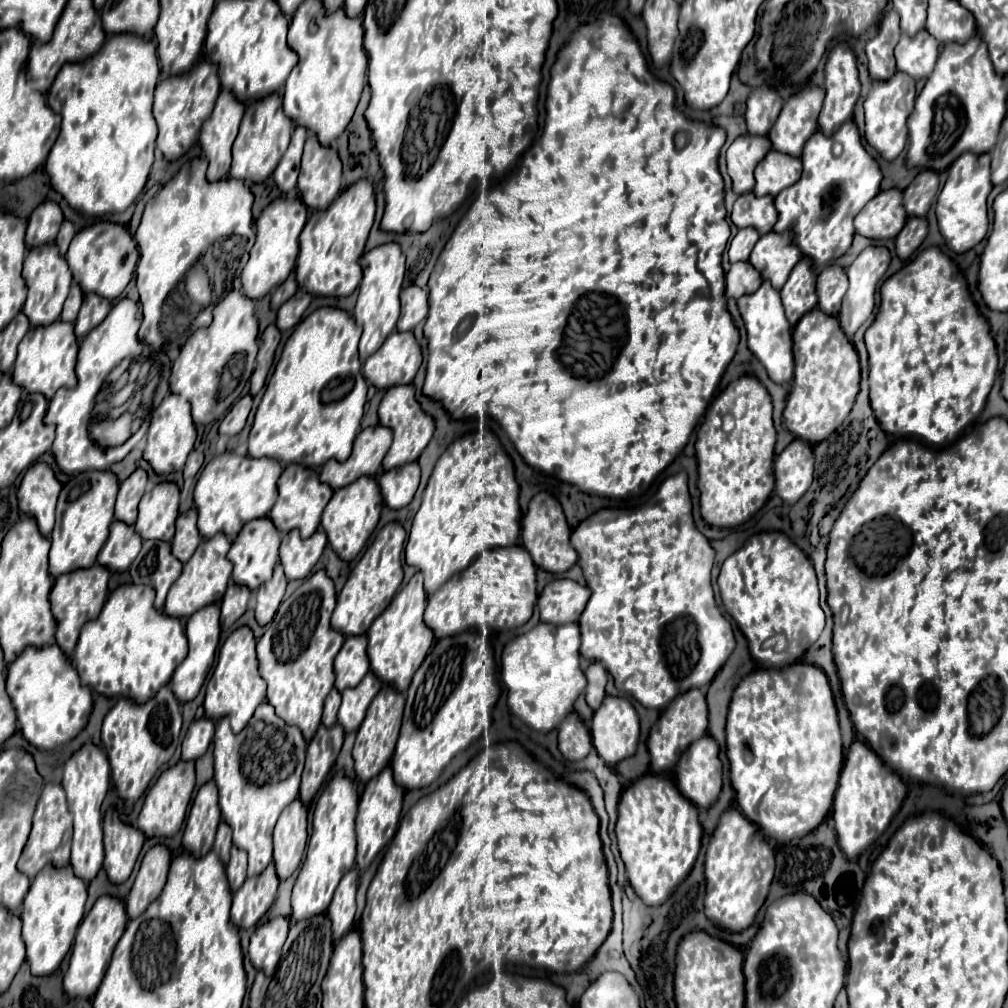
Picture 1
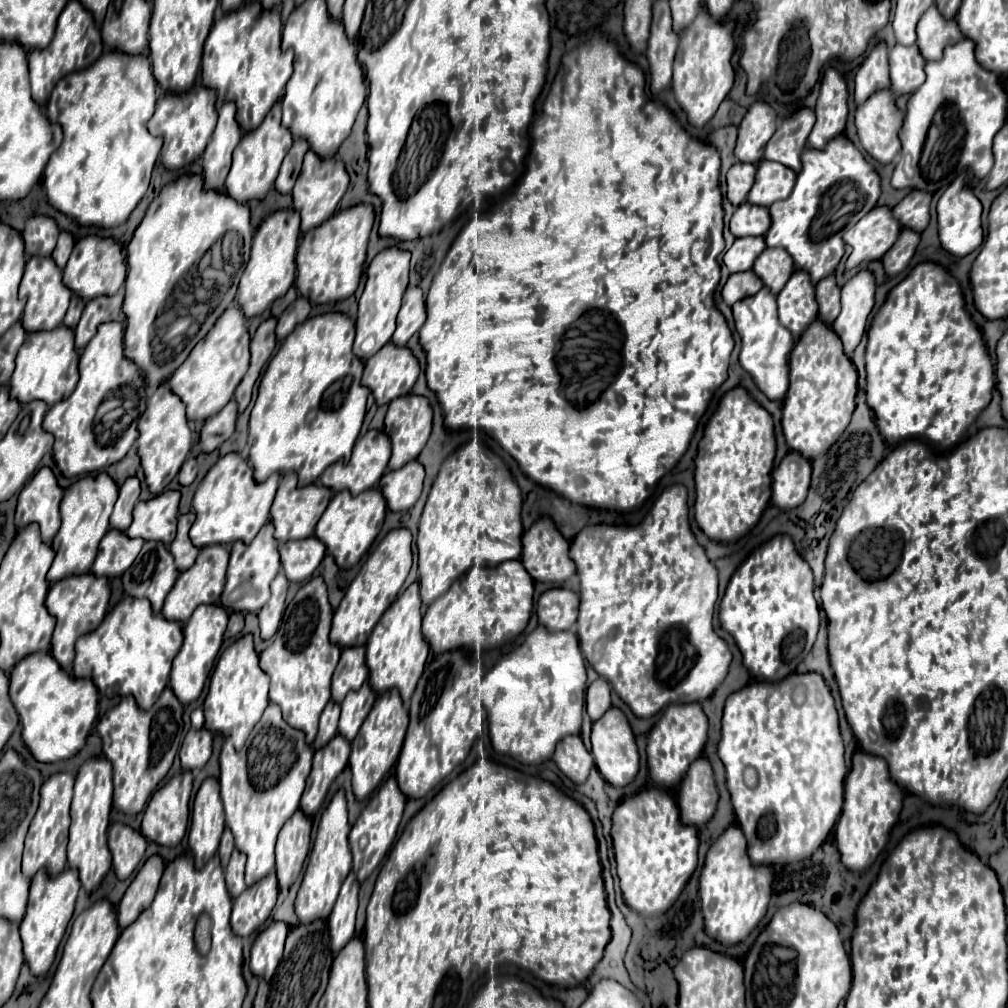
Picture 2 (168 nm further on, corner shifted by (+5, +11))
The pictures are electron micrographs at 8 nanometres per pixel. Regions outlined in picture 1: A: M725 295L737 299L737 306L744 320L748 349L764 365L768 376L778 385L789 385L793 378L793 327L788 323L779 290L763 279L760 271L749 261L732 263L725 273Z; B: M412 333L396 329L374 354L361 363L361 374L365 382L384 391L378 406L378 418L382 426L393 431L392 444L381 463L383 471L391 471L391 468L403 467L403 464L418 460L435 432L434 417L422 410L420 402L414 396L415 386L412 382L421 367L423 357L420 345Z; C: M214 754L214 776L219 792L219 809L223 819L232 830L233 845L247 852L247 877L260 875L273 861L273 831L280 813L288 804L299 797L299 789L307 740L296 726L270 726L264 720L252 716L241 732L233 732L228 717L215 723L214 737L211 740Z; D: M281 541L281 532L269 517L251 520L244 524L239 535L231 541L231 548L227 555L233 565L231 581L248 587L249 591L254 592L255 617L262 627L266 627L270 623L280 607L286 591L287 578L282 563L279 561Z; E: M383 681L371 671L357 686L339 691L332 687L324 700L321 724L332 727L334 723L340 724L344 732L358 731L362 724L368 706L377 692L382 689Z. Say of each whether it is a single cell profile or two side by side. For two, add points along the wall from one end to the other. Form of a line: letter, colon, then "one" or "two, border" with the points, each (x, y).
A: two, border (763, 279), (757, 288), (750, 293), (741, 295), (737, 299)
B: two, border (411, 383), (390, 386), (384, 391)
C: one
D: two, border (278, 560), (274, 564), (270, 577), (254, 592)
E: two, border (341, 691), (340, 705), (336, 715), (337, 722)

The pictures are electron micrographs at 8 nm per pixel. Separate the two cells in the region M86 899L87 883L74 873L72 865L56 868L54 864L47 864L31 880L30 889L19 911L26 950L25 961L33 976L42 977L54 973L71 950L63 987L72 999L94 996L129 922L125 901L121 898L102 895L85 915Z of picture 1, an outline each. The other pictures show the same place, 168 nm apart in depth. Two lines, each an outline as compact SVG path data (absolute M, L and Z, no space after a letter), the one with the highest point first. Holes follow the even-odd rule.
M47 864L31 880L19 915L25 942L25 961L33 976L48 976L62 965L85 917L86 899L87 883L74 873L72 865L56 868L54 864Z
M102 895L96 899L96 903L83 917L78 927L73 947L71 947L72 954L69 957L68 968L63 977L64 992L70 998L92 998L94 996L128 922L125 901L121 898Z

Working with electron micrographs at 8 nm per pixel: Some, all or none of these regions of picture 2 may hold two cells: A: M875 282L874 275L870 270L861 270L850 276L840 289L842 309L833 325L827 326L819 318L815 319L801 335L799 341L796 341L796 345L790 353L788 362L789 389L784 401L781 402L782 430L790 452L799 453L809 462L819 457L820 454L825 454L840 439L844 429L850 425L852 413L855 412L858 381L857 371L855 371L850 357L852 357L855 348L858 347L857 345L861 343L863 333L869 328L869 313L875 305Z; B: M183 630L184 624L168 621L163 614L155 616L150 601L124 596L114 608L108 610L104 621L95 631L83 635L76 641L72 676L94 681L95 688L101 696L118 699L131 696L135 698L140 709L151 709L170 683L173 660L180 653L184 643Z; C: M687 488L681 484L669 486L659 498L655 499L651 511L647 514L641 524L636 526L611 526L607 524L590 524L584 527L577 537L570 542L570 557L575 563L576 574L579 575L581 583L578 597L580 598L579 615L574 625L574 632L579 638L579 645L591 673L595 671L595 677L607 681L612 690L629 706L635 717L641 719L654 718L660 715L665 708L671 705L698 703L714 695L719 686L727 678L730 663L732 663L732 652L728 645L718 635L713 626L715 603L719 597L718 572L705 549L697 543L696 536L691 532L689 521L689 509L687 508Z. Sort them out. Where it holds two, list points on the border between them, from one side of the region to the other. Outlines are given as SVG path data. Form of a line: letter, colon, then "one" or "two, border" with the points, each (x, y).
A: two, border (832, 326), (833, 332), (842, 344), (842, 350), (849, 358)
B: one
C: one

